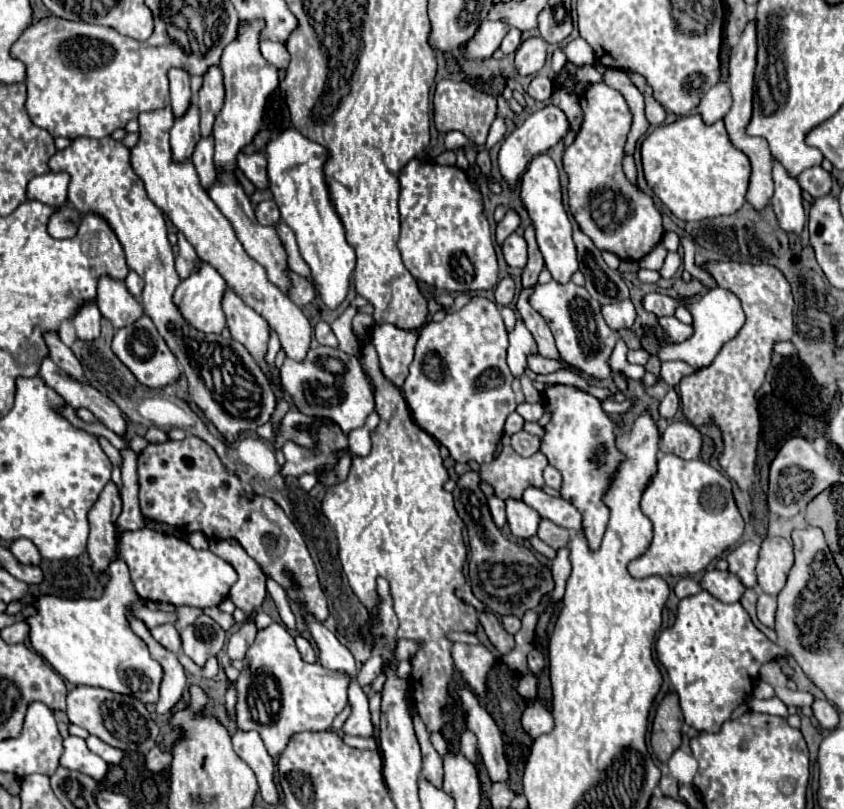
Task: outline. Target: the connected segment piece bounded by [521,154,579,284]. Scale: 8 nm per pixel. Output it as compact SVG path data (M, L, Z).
M537 154L525 174L521 176L521 200L537 230L537 244L545 258L545 266L559 284L567 284L579 270L577 248L573 242L573 228L562 202L562 188L559 186L559 172L549 154Z

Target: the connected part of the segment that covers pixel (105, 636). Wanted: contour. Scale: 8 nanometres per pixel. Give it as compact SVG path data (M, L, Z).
M117 547L119 558L109 565L108 572L111 574L111 580L104 587L104 593L99 600L87 600L87 598L79 598L79 600L63 600L63 598L55 598L55 596L43 596L35 602L37 606L37 616L29 618L29 626L31 626L31 644L33 648L59 672L61 678L69 680L75 686L97 686L97 688L105 688L117 694L131 694L137 700L141 700L143 704L155 704L159 698L159 684L163 678L163 668L157 660L151 658L147 644L131 630L129 620L127 620L127 606L131 603L137 603L137 594L131 586L129 580L129 569L125 566L125 562L120 557L120 551Z

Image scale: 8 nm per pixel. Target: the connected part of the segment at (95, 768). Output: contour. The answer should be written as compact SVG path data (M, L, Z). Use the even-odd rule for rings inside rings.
M69 736L63 742L63 746L65 746L65 752L61 756L61 766L69 768L69 770L79 770L91 778L103 778L105 776L105 772L109 768L107 762L101 756L93 754L87 748L83 738Z

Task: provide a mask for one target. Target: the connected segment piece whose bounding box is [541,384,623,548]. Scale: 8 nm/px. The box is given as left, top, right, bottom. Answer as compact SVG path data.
M553 386L545 390L545 400L545 410L551 410L553 416L545 426L541 450L549 464L563 474L561 496L583 514L583 530L589 546L599 548L609 518L609 510L603 506L603 494L611 474L615 474L615 466L623 460L623 454L615 450L615 426L601 410L601 400L577 390L575 386Z

